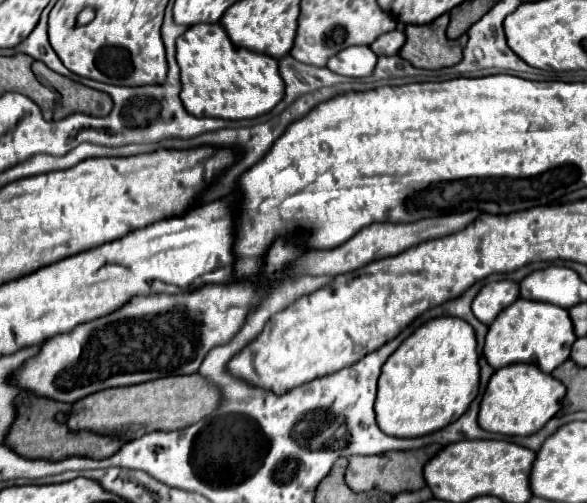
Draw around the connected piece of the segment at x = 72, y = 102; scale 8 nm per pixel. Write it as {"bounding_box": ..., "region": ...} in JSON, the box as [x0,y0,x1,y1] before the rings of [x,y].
{"bounding_box":[33,62,113,120],"region":[[[33,62],[33,72],[43,84],[51,86],[61,96],[61,102],[55,110],[53,120],[61,120],[75,112],[83,112],[89,116],[107,116],[113,108],[113,100],[105,92],[99,92],[99,90],[87,88],[79,82],[73,82],[61,74],[53,72],[51,68],[47,68],[43,62]]]}

